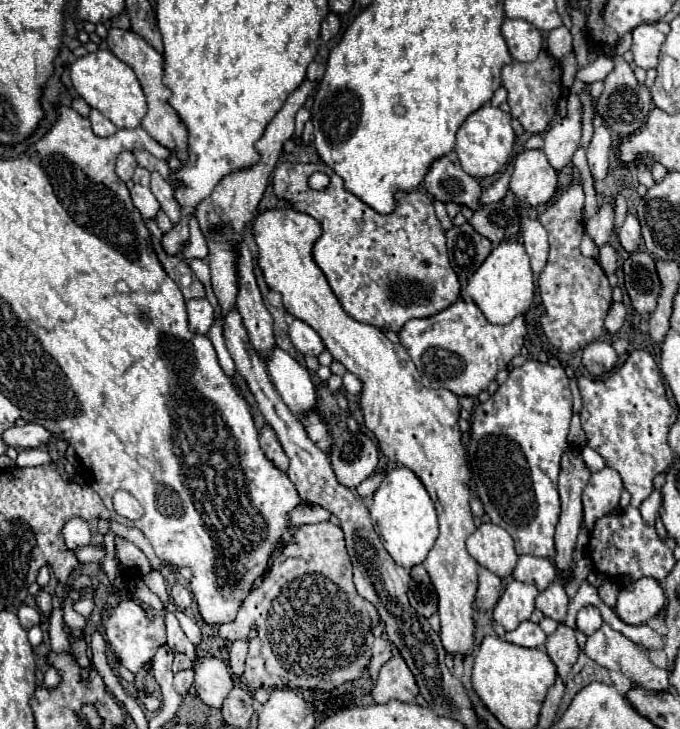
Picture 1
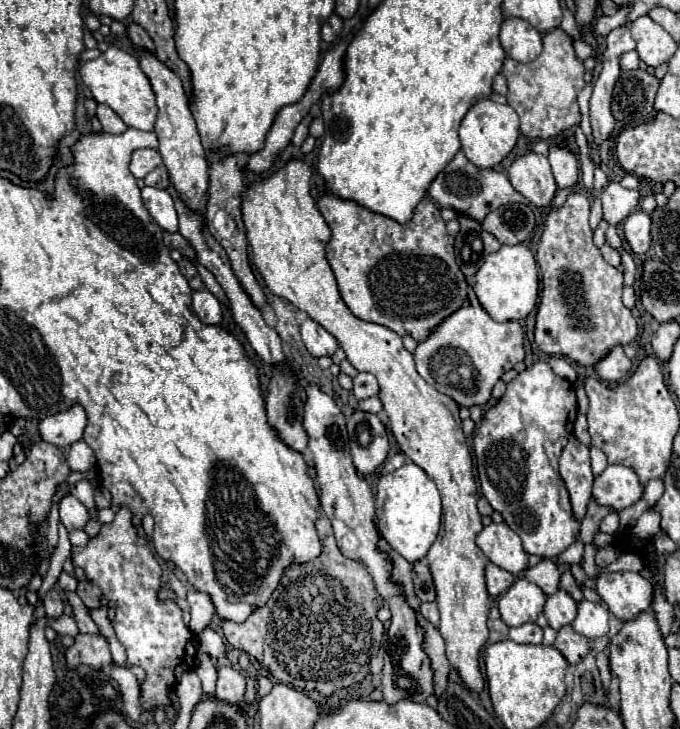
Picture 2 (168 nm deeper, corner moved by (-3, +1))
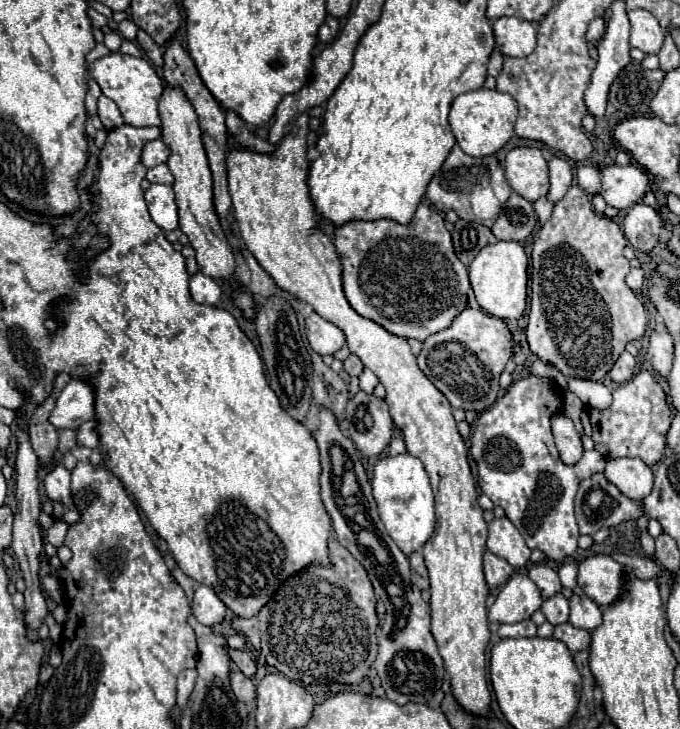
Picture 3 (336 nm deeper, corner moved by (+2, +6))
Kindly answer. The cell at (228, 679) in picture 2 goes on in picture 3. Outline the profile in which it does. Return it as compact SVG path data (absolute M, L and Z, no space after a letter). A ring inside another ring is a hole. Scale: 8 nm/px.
M233 670L229 674L229 682L231 682L231 690L233 690L233 694L237 696L239 702L249 704L249 702L255 700L255 684L253 684L253 680L243 676L239 670Z

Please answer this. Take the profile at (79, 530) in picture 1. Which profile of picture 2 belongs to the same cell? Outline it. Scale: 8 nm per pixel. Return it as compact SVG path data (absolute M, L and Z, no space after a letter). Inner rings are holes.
M64 495L60 501L60 521L66 525L68 531L72 529L84 529L84 525L88 523L90 515L86 511L86 507L74 497L74 495Z

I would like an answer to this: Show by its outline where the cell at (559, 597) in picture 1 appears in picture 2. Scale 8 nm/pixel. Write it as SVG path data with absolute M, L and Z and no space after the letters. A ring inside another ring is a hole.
M560 589L558 593L554 593L554 595L550 595L550 597L546 599L544 615L546 615L550 627L558 631L560 627L570 625L570 623L574 621L574 617L576 617L576 607L578 607L576 601L574 601L564 589Z

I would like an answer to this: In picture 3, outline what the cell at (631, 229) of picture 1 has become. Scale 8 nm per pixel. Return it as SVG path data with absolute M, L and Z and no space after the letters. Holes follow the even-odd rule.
M635 204L623 218L623 232L635 250L649 252L657 244L661 232L657 212L647 204Z

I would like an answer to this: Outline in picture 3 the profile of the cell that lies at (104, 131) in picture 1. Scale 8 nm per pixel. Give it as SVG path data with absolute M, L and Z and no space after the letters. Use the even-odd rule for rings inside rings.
M101 96L99 98L99 104L97 104L97 114L105 126L105 130L115 130L119 126L123 126L123 118L121 118L121 112L117 108L117 104L113 100L109 100L107 96Z

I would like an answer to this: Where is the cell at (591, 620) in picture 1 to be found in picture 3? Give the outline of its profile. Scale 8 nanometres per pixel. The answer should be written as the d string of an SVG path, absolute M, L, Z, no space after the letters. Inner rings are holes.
M573 596L569 600L571 606L571 618L569 622L575 628L583 628L583 630L595 630L597 626L601 626L603 622L603 614L601 608L587 596Z

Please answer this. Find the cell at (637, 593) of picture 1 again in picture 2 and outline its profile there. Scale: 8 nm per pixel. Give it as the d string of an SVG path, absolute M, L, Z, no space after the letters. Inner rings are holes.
M600 571L596 577L596 593L620 621L630 621L650 609L654 585L640 573Z

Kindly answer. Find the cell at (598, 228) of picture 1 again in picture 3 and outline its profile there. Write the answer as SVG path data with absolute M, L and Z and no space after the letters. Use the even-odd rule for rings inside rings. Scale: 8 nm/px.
M607 166L601 172L601 196L617 210L625 210L641 202L647 188L647 172L639 166Z

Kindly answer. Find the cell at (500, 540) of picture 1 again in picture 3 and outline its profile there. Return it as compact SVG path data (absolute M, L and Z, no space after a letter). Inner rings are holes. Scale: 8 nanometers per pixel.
M495 518L493 522L489 522L487 550L507 560L513 568L527 566L531 556L531 550L527 548L525 540L521 538L521 534L509 518Z

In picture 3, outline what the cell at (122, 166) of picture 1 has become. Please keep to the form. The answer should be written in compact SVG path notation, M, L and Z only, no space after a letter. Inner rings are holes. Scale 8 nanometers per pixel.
M151 140L145 144L143 152L141 152L141 162L145 164L145 168L153 168L157 164L163 164L169 156L167 146L161 140Z

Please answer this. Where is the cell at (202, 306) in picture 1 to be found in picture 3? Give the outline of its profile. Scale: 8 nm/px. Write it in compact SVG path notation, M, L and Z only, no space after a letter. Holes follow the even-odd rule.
M201 272L191 276L189 290L191 290L191 296L193 296L195 302L207 304L207 306L215 306L221 298L221 288L215 284L215 280L201 274Z

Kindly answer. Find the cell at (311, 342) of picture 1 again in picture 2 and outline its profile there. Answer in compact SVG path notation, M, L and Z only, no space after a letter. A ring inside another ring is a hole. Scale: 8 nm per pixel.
M306 319L300 325L302 331L302 341L306 345L306 349L310 351L310 355L314 357L330 357L334 355L334 351L340 347L338 339L334 335L330 335L322 325L318 325L316 321Z

